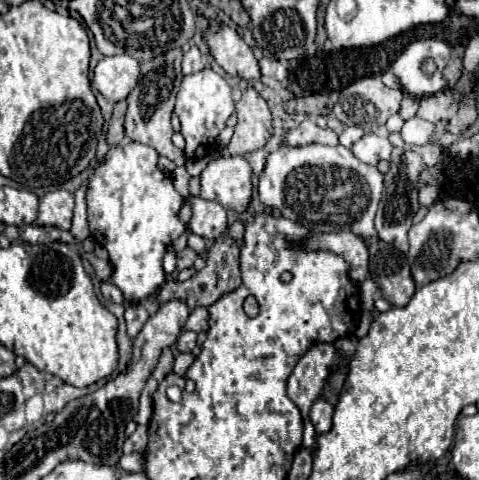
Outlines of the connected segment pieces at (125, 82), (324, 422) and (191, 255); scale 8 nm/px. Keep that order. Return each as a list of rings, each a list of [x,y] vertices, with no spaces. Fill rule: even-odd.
[[[127,54],[103,58],[93,72],[93,90],[99,90],[109,102],[125,100],[139,78],[139,62]]]
[[[319,398],[313,408],[311,408],[311,424],[315,426],[317,434],[329,432],[331,424],[333,424],[333,406],[325,402],[325,398]]]
[[[185,248],[185,250],[177,252],[177,270],[183,270],[183,268],[193,266],[195,258],[197,258],[197,252],[191,250],[191,248]]]

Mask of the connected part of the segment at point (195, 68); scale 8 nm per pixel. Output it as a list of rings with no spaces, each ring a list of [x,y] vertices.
[[[191,46],[183,56],[183,74],[195,74],[195,72],[201,72],[203,68],[205,64],[203,64],[203,56],[199,48]]]

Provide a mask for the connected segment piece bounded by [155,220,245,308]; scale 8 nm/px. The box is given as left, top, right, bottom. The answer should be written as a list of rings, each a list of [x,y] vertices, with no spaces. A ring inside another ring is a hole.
[[[235,220],[225,236],[221,240],[217,240],[205,254],[205,268],[199,270],[195,276],[191,276],[185,282],[175,282],[175,280],[167,280],[161,290],[155,296],[155,304],[163,304],[163,300],[171,300],[171,296],[179,296],[179,300],[187,300],[187,304],[191,304],[191,308],[199,308],[199,306],[211,306],[215,300],[219,300],[223,294],[235,290],[241,284],[239,278],[239,248],[241,248],[241,238],[243,238],[243,228],[245,224],[241,220]]]

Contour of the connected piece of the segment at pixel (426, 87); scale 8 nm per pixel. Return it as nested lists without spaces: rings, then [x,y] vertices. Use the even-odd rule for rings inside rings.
[[[415,40],[391,68],[405,92],[415,98],[425,98],[449,88],[443,78],[443,68],[450,57],[451,46],[444,40]]]

